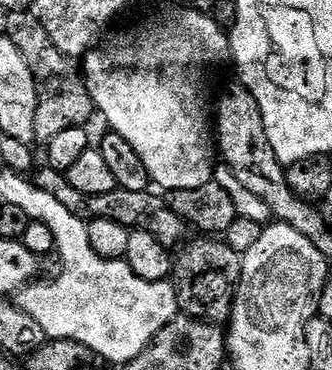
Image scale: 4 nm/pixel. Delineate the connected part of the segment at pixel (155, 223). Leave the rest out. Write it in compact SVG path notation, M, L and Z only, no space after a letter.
M50 167L41 169L34 174L35 186L41 191L49 191L49 195L53 195L53 199L59 200L67 210L73 211L73 215L77 215L83 221L90 223L97 219L109 219L113 223L121 223L129 230L149 231L170 250L178 248L186 240L184 237L186 233L189 233L187 223L169 208L165 201L161 202L158 192L125 191L117 187L113 191L109 191L109 195L84 195L82 191L77 191L77 187L69 184L66 175L58 173L56 169Z

